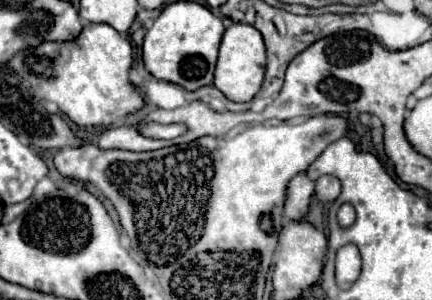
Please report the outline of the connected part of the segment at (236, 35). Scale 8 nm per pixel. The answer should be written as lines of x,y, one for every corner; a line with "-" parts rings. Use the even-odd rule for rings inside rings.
231,24
221,40
215,86
233,102
249,102
261,88
265,74
265,46
261,34
249,24

